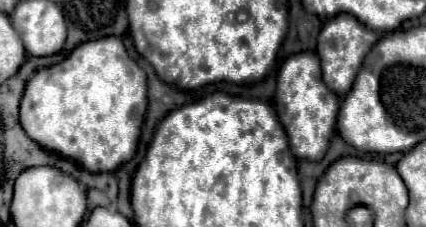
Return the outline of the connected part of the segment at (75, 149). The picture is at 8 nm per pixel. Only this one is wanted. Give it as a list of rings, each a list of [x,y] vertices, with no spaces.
[[[105,36],[99,40],[79,44],[63,62],[41,68],[27,82],[19,104],[19,120],[23,130],[41,148],[57,152],[79,162],[89,172],[115,172],[119,164],[135,156],[141,124],[147,110],[147,78],[145,72],[129,58],[119,36]]]

